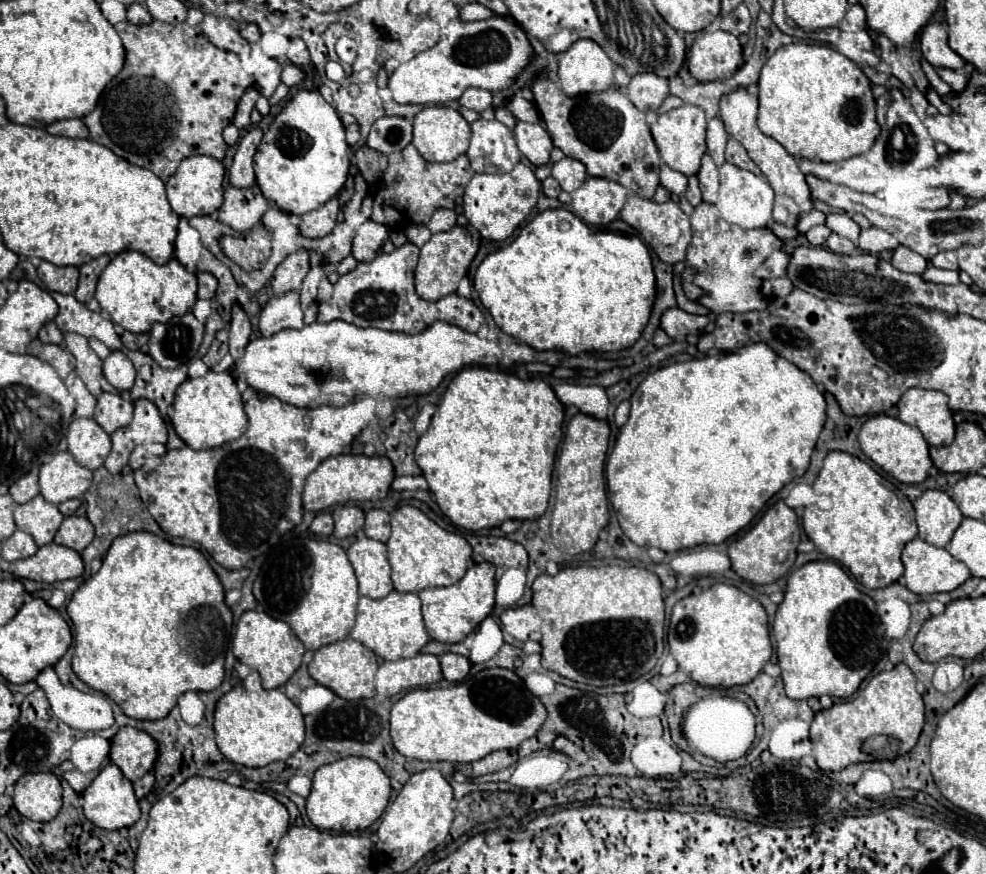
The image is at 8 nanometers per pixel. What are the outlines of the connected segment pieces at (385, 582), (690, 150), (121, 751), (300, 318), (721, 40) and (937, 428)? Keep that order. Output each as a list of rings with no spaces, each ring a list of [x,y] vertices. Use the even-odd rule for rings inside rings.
[[[360,537],[346,551],[360,583],[360,595],[370,599],[382,599],[392,591],[390,563],[386,545],[382,541]]]
[[[682,105],[678,109],[670,109],[668,113],[660,115],[656,123],[650,125],[650,131],[658,145],[660,157],[668,167],[684,173],[686,177],[698,173],[700,159],[706,153],[706,115],[702,109],[694,105]]]
[[[122,727],[112,739],[110,761],[120,767],[126,779],[136,781],[146,775],[158,759],[158,743],[146,735],[146,731],[134,727]]]
[[[284,293],[280,297],[272,297],[260,313],[260,333],[264,337],[270,337],[288,327],[304,327],[304,313],[298,293]]]
[[[714,31],[714,33],[700,33],[692,47],[690,47],[690,73],[698,79],[698,81],[722,81],[728,79],[736,73],[736,69],[742,63],[742,47],[738,43],[738,39],[732,33],[726,31]]]
[[[908,389],[898,401],[898,419],[918,427],[930,445],[950,445],[954,441],[954,419],[942,391]]]

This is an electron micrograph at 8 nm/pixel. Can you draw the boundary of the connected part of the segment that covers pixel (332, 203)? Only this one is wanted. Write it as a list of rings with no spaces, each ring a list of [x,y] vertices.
[[[332,197],[330,201],[326,201],[322,207],[302,215],[302,223],[300,223],[300,233],[304,237],[316,239],[316,237],[324,237],[328,235],[334,225],[336,225],[336,215],[338,215],[338,197]]]

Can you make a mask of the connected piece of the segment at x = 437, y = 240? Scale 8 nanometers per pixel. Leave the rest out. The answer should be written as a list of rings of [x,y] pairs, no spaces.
[[[452,227],[444,233],[434,233],[430,241],[420,249],[420,259],[416,267],[416,293],[426,301],[438,301],[450,293],[456,293],[458,281],[466,275],[480,245],[480,235],[474,227]]]

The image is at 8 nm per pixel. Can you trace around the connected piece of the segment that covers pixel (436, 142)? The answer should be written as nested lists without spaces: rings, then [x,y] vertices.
[[[430,105],[424,107],[416,117],[414,117],[414,139],[412,145],[418,149],[418,153],[426,161],[454,161],[458,155],[468,151],[470,145],[470,125],[466,119],[452,107],[442,107],[442,105]]]

